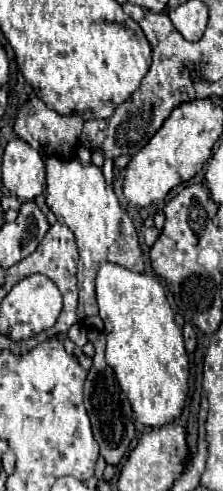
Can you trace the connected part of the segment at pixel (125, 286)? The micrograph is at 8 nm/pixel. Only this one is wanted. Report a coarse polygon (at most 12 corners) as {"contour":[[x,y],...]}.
{"contour":[[111,262],[95,288],[135,420],[177,420],[189,360],[165,288]]}

